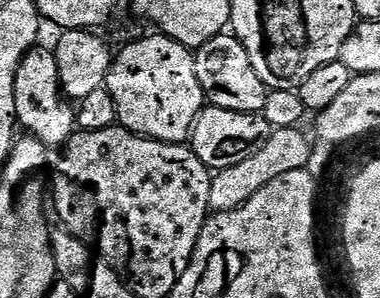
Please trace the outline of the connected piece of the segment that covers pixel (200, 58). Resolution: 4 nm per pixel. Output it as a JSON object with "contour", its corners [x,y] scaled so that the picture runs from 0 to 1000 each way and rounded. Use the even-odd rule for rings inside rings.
{"contour":[[[589,111],[561,124],[511,161],[508,181],[518,272],[529,272],[529,299],[553,356],[605,372],[689,376],[708,295],[687,272],[687,258],[676,258],[676,232],[666,232],[666,205],[655,205],[645,151],[634,151],[616,114]]]}

